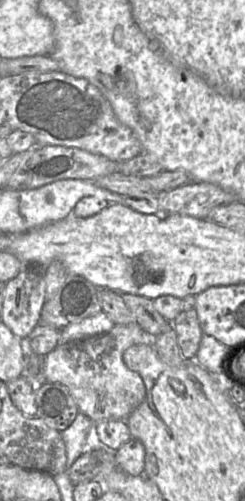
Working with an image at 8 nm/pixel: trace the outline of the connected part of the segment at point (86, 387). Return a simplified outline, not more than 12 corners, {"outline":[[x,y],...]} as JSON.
{"outline":[[137,322],[58,344],[46,382],[66,386],[94,423],[125,421],[144,400],[124,363],[155,337]]}

